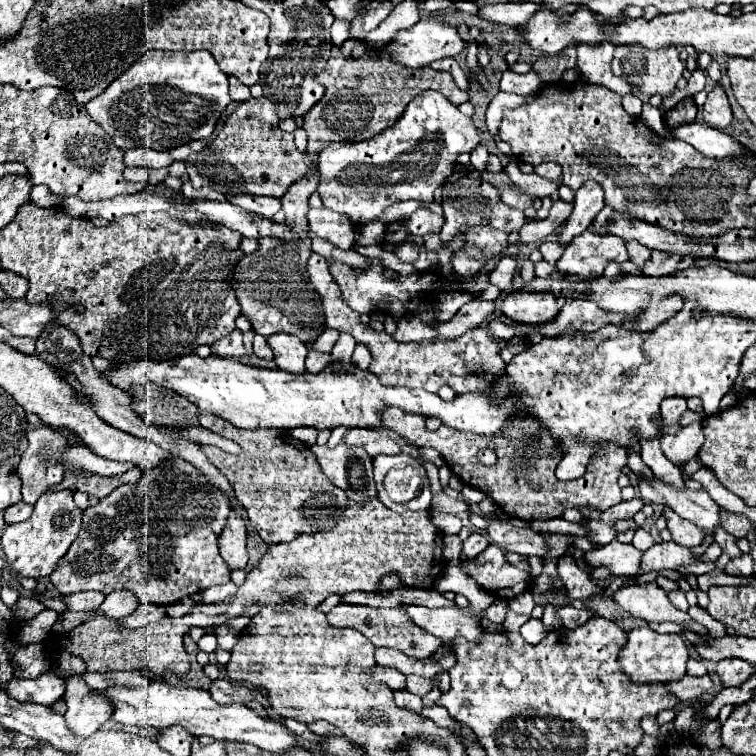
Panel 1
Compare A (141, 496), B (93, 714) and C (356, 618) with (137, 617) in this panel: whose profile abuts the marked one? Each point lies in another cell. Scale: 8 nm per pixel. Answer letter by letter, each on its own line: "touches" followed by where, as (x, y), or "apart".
A: touches (154, 603)
B: apart
C: apart

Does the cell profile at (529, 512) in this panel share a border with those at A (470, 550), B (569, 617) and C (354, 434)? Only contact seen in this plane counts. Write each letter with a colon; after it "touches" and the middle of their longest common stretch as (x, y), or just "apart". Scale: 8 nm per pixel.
A: apart
B: apart
C: touches (390, 431)

